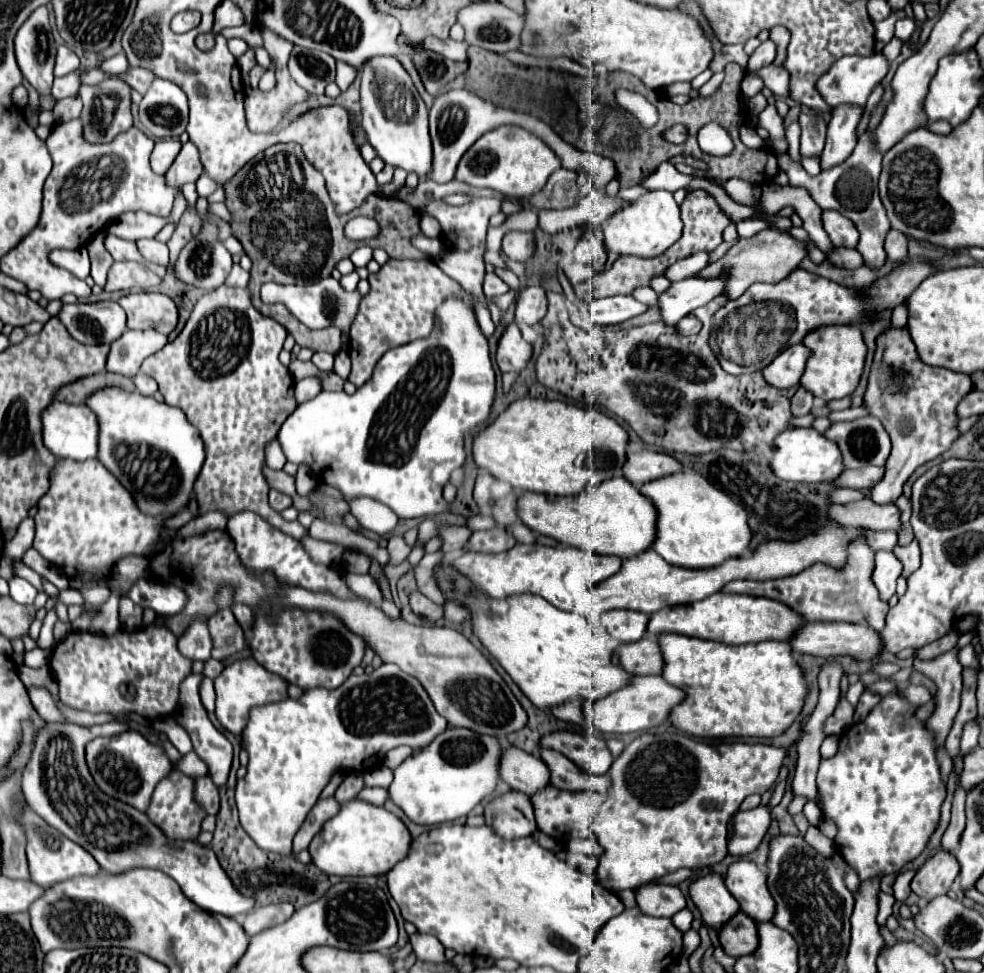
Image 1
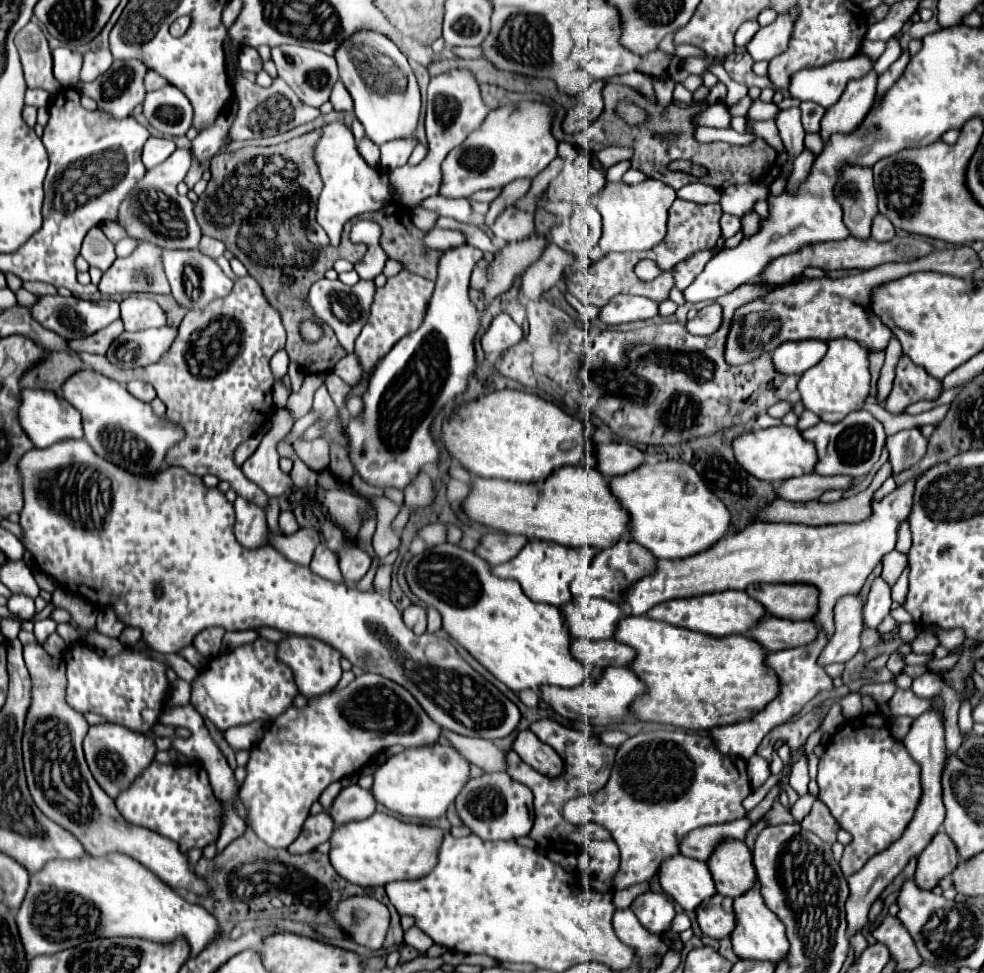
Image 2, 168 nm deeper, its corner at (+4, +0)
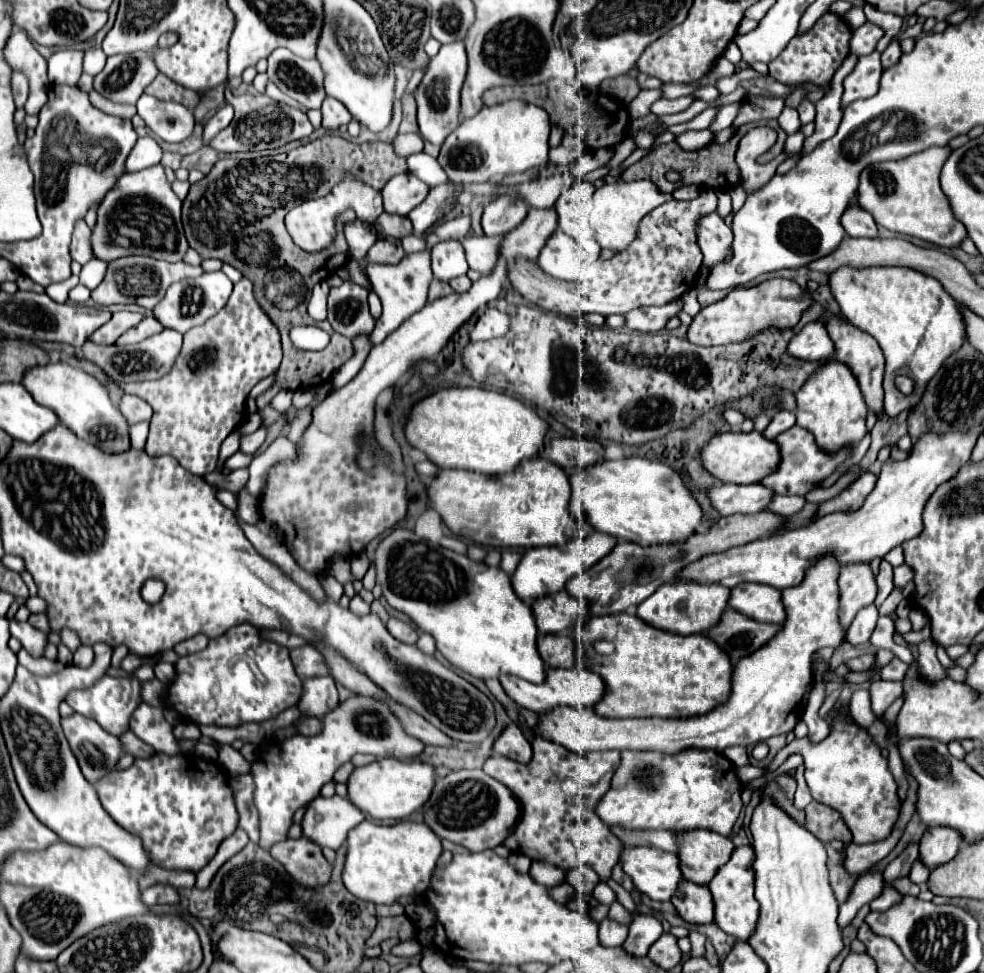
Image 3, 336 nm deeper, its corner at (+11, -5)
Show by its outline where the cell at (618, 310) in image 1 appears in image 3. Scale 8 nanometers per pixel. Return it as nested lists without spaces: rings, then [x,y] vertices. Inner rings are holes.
[[[676,299],[674,303],[666,303],[662,307],[644,307],[644,309],[630,311],[626,315],[626,327],[642,333],[662,331],[666,329],[666,323],[682,311],[682,307],[684,307],[682,299]]]

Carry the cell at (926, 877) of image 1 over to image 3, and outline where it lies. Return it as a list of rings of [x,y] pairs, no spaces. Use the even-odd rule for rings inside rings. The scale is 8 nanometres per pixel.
[[[928,827],[920,839],[920,859],[928,867],[938,867],[948,863],[964,843],[960,831],[954,827]]]

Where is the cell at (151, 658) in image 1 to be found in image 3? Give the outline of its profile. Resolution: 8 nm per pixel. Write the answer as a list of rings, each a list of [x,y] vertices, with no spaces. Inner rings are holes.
[[[132,675],[132,679],[126,677],[102,677],[98,683],[94,683],[90,689],[84,691],[72,691],[66,697],[66,703],[80,715],[90,717],[102,725],[108,733],[120,737],[128,731],[128,721],[134,713],[134,709],[142,703],[140,699],[140,681]]]

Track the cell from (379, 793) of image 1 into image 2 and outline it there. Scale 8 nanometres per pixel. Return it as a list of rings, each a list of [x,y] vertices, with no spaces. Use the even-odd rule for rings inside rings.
[[[351,784],[341,790],[341,794],[335,798],[329,812],[331,812],[331,818],[335,820],[335,824],[339,826],[349,820],[369,818],[375,812],[375,804],[377,802],[375,802],[371,790],[365,790],[357,784]]]

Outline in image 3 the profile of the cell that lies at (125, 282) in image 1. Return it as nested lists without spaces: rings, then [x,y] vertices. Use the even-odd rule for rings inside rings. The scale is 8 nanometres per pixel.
[[[122,257],[122,259],[108,263],[104,281],[92,291],[92,301],[102,307],[134,301],[136,305],[144,309],[152,309],[162,299],[162,295],[172,283],[184,277],[198,277],[200,273],[202,273],[200,267],[190,267],[184,263],[168,263],[168,261],[158,261],[152,257]]]

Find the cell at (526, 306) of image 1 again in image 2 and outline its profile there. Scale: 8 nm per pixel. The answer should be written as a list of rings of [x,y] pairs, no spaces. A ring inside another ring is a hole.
[[[549,244],[541,258],[523,272],[521,292],[531,302],[537,302],[549,288],[553,288],[561,280],[563,270],[573,262],[575,260],[567,252],[563,252],[555,244]]]

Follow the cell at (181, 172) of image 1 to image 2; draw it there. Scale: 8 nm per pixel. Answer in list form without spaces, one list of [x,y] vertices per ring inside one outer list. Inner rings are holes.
[[[177,148],[163,164],[147,170],[145,178],[139,182],[139,186],[123,200],[121,208],[119,208],[119,216],[117,222],[123,224],[123,228],[127,230],[129,236],[141,240],[141,242],[151,242],[155,246],[161,248],[169,248],[169,250],[191,250],[199,246],[201,240],[201,230],[199,224],[193,216],[193,202],[185,200],[177,194],[177,184],[185,180],[187,172],[191,166],[191,152],[187,148]],[[161,194],[169,200],[169,206],[165,206],[171,214],[159,216],[157,214],[157,204],[161,200]]]

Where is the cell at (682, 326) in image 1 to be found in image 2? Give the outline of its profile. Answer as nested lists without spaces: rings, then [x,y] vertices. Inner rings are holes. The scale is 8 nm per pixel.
[[[711,304],[711,306],[699,310],[693,320],[687,320],[685,328],[697,336],[709,336],[719,328],[719,324],[721,324],[721,306]]]

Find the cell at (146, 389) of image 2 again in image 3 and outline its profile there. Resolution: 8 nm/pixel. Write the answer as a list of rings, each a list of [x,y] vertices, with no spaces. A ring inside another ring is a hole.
[[[124,395],[120,399],[120,411],[128,419],[130,425],[140,423],[140,421],[150,421],[152,417],[152,407],[136,395]]]

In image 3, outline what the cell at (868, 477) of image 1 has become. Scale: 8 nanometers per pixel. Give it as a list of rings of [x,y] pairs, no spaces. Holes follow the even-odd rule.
[[[716,485],[708,489],[708,499],[712,507],[722,515],[736,513],[758,513],[762,511],[770,499],[772,491],[762,485]]]

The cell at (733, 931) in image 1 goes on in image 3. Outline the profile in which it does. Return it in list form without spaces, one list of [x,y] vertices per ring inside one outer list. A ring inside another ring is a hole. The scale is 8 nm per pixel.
[[[684,879],[684,883],[680,883],[676,895],[672,897],[672,905],[688,923],[710,923],[714,919],[712,893],[708,887],[700,887],[692,881]]]

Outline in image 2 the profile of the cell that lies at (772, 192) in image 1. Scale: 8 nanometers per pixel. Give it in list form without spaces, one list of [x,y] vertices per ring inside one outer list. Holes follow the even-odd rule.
[[[803,150],[801,154],[799,154],[799,158],[795,160],[795,168],[793,168],[793,174],[789,176],[789,180],[787,180],[787,186],[785,186],[785,192],[789,192],[789,194],[795,194],[795,190],[799,190],[799,186],[807,180],[807,174],[811,172],[811,166],[813,166],[813,156],[811,156],[811,152],[807,152],[807,150]]]

